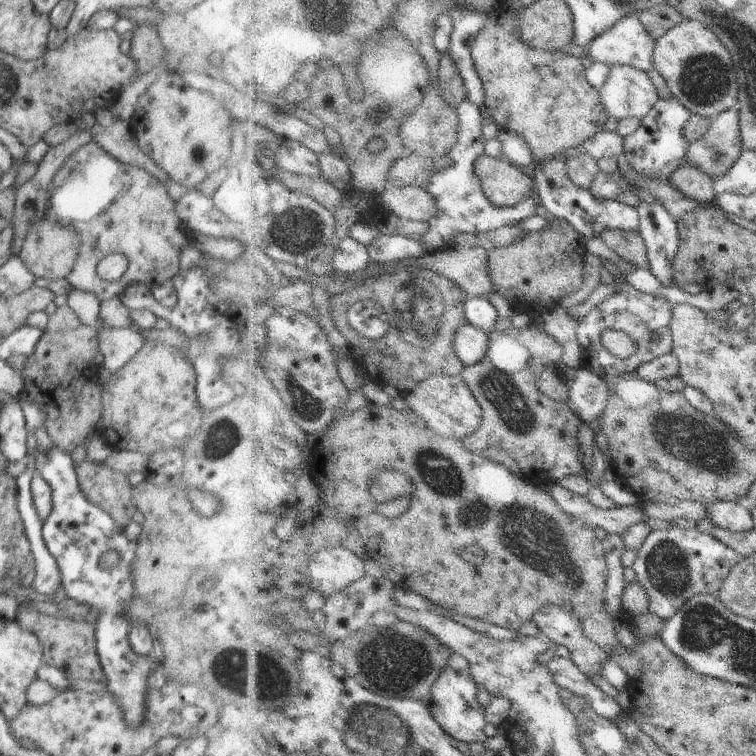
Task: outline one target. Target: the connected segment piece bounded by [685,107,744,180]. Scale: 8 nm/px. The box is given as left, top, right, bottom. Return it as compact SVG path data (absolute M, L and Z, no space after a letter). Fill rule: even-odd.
M735 107L725 111L722 115L718 115L713 121L709 132L706 132L706 135L701 140L690 144L689 156L686 158L685 164L693 165L693 168L709 174L712 180L718 180L733 168L733 165L740 159L743 150L740 113Z

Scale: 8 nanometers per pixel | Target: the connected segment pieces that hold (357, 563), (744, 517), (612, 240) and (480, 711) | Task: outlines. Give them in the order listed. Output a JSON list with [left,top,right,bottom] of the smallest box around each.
[[310,546,367,599],[707,501,754,533],[602,230,651,269],[429,653,490,744]]

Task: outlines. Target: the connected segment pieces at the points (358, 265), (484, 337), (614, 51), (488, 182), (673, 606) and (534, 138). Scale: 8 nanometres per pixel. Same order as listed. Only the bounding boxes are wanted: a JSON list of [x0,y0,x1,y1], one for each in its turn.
[[335,236,372,273],[455,323,492,367],[587,15,657,73],[477,154,537,207],[632,528,743,621],[473,3,609,168]]

